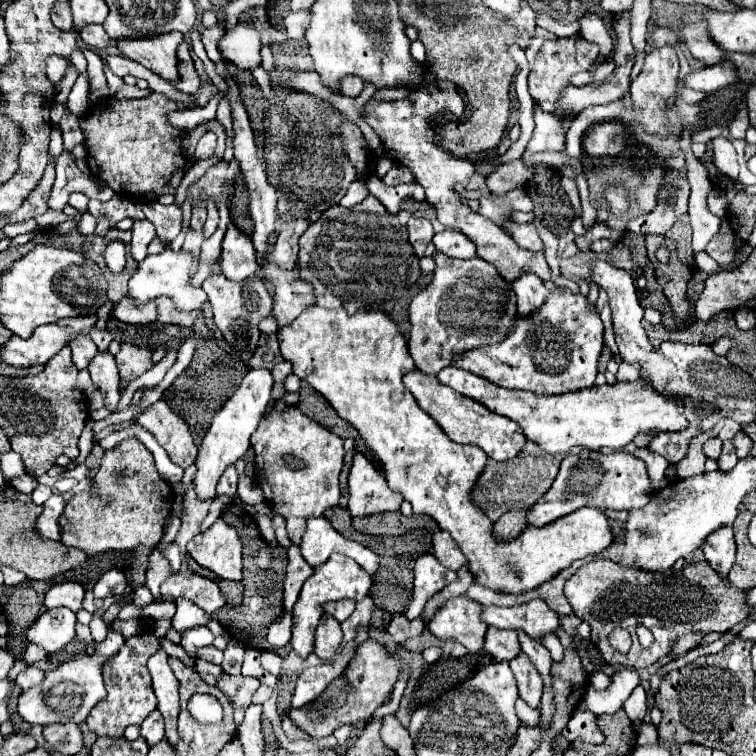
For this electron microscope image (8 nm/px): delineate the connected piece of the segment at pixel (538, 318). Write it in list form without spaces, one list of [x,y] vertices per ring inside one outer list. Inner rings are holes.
[[[558,287],[550,291],[540,311],[534,311],[532,315],[514,317],[510,331],[500,343],[458,353],[452,357],[452,365],[476,373],[480,377],[492,379],[500,387],[558,395],[594,385],[602,347],[604,347],[604,325],[600,321],[596,307],[588,303],[586,295],[572,293],[566,287]],[[564,337],[574,337],[576,343],[570,341],[568,347],[576,345],[576,349],[564,349],[562,345],[564,341],[568,341]]]

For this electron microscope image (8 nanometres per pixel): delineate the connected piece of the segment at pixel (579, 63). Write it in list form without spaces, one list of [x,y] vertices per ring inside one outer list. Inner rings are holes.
[[[580,33],[572,37],[562,37],[562,39],[548,39],[540,47],[534,67],[528,77],[528,87],[532,99],[544,109],[544,111],[554,111],[554,105],[560,97],[560,91],[568,85],[568,77],[578,73],[578,71],[588,71],[598,59],[598,45],[592,41],[586,41]]]

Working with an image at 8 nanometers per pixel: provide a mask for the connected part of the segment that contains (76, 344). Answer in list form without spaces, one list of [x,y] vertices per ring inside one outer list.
[[[78,335],[76,339],[72,339],[72,343],[68,343],[68,347],[72,349],[74,361],[78,369],[86,369],[90,359],[96,355],[98,347],[94,345],[94,341],[88,335]]]

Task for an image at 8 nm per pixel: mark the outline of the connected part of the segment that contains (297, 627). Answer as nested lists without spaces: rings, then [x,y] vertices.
[[[332,553],[326,563],[314,569],[314,573],[304,581],[304,587],[298,595],[298,601],[294,605],[294,625],[292,625],[292,649],[302,657],[308,659],[308,655],[314,651],[314,639],[316,639],[316,625],[322,615],[322,605],[326,601],[338,601],[338,599],[356,599],[362,601],[362,597],[368,595],[368,589],[372,585],[372,577],[366,575],[366,571],[360,569],[360,565],[346,555]]]

